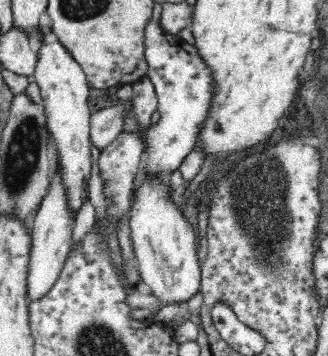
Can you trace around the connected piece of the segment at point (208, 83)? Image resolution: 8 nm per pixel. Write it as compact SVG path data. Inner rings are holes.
M155 20L145 28L145 60L149 67L147 76L153 81L157 93L160 114L157 124L146 130L145 173L169 176L181 166L185 156L197 147L216 100L217 79L211 65L197 51L195 44L188 44L179 35L165 32Z

